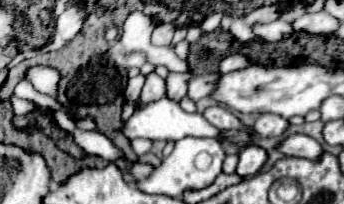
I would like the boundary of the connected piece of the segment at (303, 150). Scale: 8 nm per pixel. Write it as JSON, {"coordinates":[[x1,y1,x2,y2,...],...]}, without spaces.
{"coordinates":[[289,135,289,137,281,143,279,149,281,149,285,155,305,157,305,159,311,159,311,161,323,157,323,147,321,147,315,139,311,139,311,137,307,137,307,135]]}

